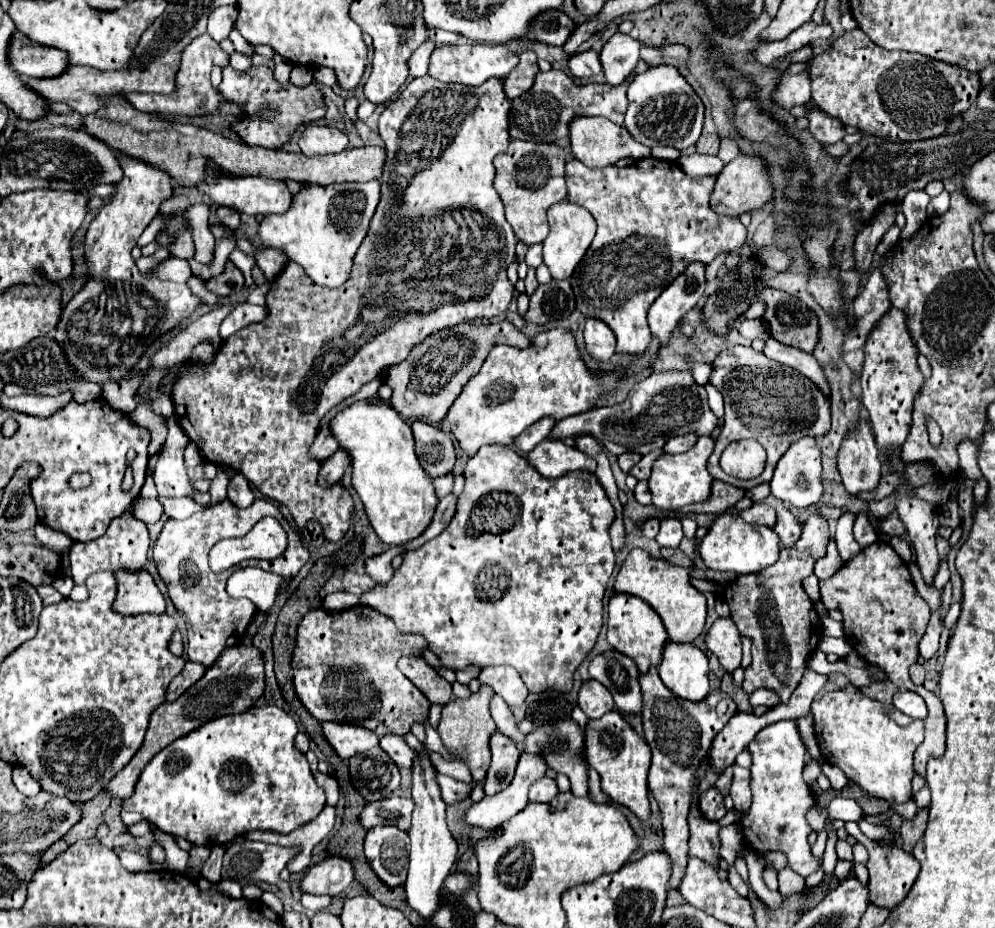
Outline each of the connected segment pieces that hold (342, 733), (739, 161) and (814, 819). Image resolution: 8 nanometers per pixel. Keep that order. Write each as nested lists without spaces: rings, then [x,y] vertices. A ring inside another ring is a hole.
[[[323,722],[321,726],[327,742],[333,746],[333,750],[341,760],[349,760],[351,756],[367,752],[379,742],[377,736],[367,728],[337,722]]]
[[[737,156],[731,160],[715,180],[715,188],[711,194],[711,210],[719,216],[739,216],[743,212],[759,210],[771,198],[771,184],[767,180],[767,172],[761,160],[749,156]]]
[[[815,806],[815,808],[809,812],[807,818],[809,818],[809,824],[813,826],[815,832],[819,832],[819,830],[823,828],[823,824],[825,824],[825,816],[827,816],[827,814],[825,814],[825,808],[821,808],[821,806]]]

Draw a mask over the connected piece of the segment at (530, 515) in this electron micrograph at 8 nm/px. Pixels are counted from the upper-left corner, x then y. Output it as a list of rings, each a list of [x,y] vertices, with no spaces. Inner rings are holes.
[[[483,446],[479,452],[467,462],[465,466],[465,488],[459,494],[457,500],[457,514],[453,516],[451,524],[441,532],[437,538],[429,540],[417,550],[411,550],[405,554],[403,564],[395,570],[391,582],[387,584],[375,584],[371,590],[367,590],[361,596],[361,604],[367,604],[385,616],[393,618],[397,628],[405,634],[421,634],[429,642],[429,650],[435,652],[443,666],[451,670],[461,670],[469,664],[477,666],[493,666],[493,664],[507,664],[513,666],[519,676],[523,678],[529,693],[540,694],[547,688],[557,690],[571,690],[573,674],[577,666],[585,660],[585,656],[593,650],[597,636],[603,626],[603,596],[605,586],[613,574],[615,568],[615,552],[611,548],[609,538],[609,526],[615,520],[615,510],[603,490],[603,486],[597,482],[595,474],[591,472],[571,472],[555,480],[543,478],[523,456],[519,456],[513,448],[503,446]]]

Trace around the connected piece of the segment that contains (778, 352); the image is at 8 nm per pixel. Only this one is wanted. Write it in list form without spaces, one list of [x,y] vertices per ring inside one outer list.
[[[769,338],[765,342],[765,350],[763,354],[779,364],[785,364],[785,366],[791,366],[795,370],[799,370],[803,376],[807,376],[809,380],[813,380],[821,390],[825,390],[825,394],[829,394],[829,388],[827,388],[827,380],[825,380],[825,374],[823,374],[823,368],[817,364],[817,360],[803,352],[803,350],[797,350],[793,346],[785,346],[773,338]]]

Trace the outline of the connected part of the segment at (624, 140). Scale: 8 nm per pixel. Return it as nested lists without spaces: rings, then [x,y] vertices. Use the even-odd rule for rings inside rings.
[[[575,118],[569,128],[569,140],[575,158],[581,160],[587,168],[605,168],[617,164],[623,158],[643,160],[651,156],[649,148],[643,148],[643,144],[639,144],[637,140],[631,140],[631,134],[623,126],[617,126],[607,118]]]

